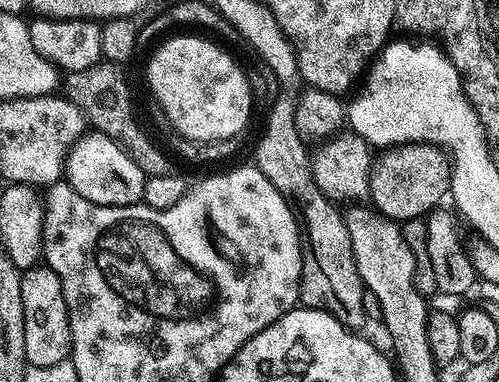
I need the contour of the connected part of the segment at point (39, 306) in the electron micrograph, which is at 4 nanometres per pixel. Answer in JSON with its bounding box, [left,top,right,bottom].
[21,264,71,366]

